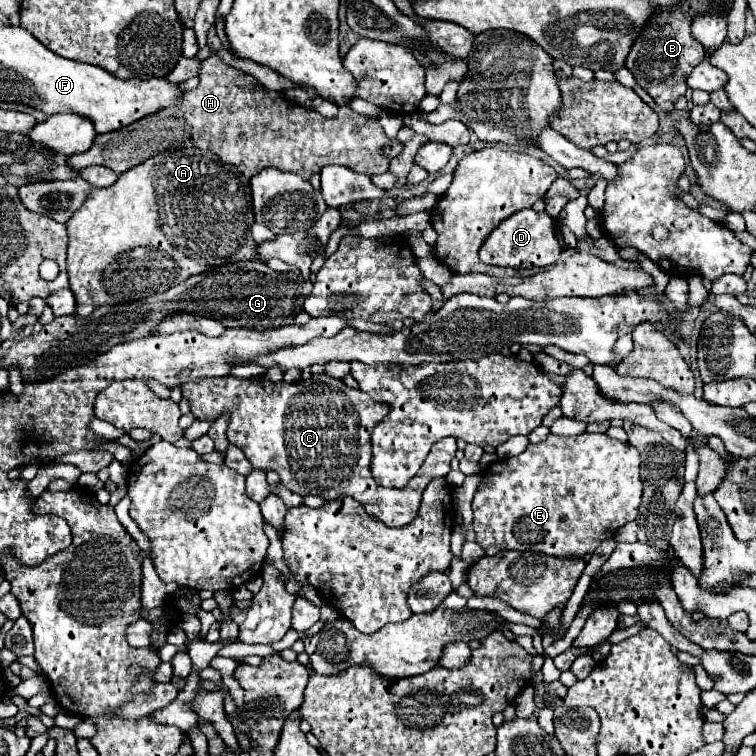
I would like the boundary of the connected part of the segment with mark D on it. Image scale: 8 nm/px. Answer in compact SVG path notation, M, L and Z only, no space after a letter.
M531 207L525 211L513 213L505 223L499 223L491 233L489 239L481 245L479 259L483 263L491 265L503 265L503 267L525 267L525 265L535 265L535 267L547 267L553 265L559 255L561 255L561 243L555 235L555 219L547 211L533 211Z

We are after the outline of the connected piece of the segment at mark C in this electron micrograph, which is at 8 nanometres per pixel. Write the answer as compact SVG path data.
M325 373L297 383L273 383L267 377L207 377L185 383L181 391L191 401L191 411L199 419L217 419L229 413L229 441L243 449L253 467L277 471L281 483L289 491L319 495L327 501L351 495L369 515L375 515L387 527L403 527L415 519L425 487L431 479L449 473L449 465L457 451L457 439L445 437L431 447L429 457L404 488L381 487L369 471L371 433L389 413L389 407L373 401L361 389L347 387L341 379Z

